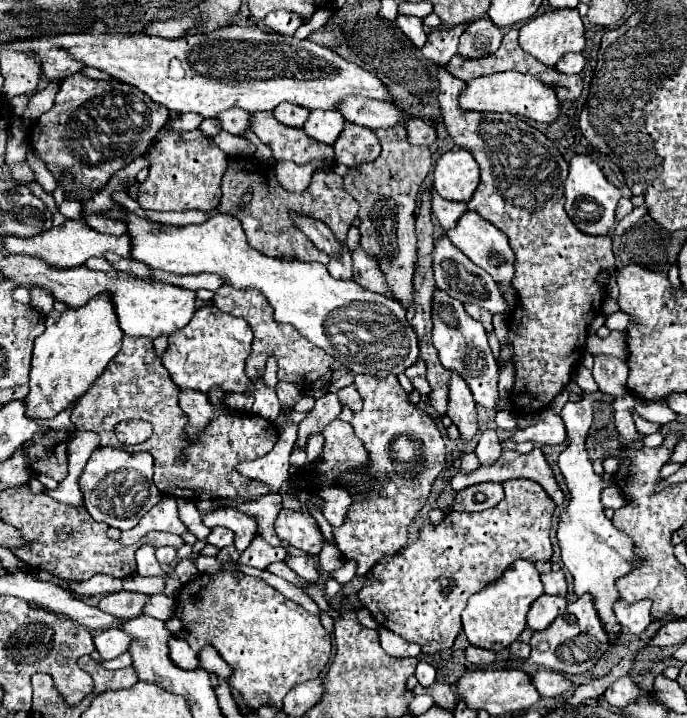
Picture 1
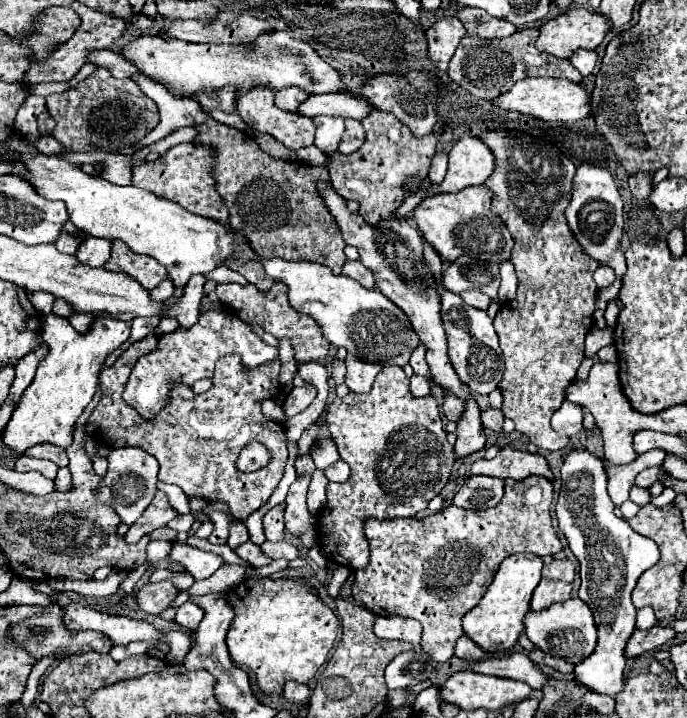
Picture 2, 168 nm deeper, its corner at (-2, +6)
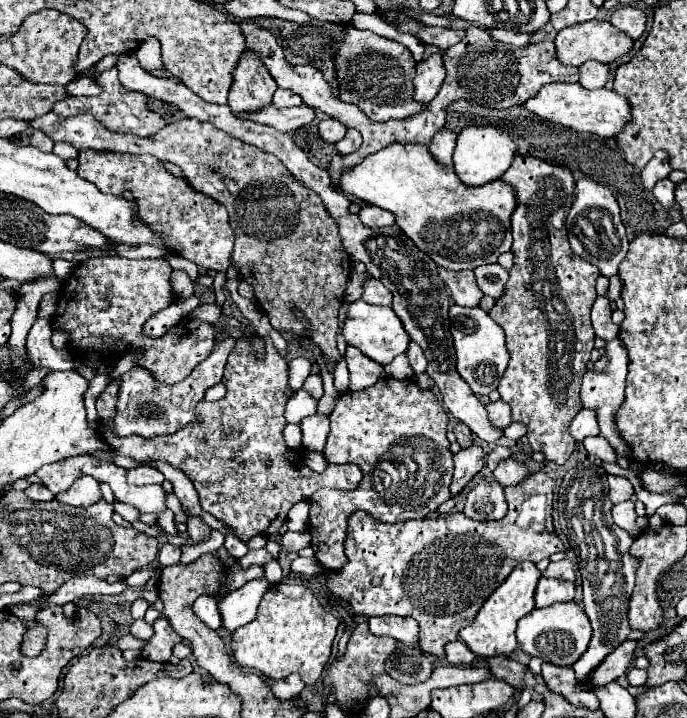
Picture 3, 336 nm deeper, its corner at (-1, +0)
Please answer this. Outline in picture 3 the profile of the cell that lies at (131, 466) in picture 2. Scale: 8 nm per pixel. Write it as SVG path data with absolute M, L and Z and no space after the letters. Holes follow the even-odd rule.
M139 466L139 468L131 468L127 470L127 484L135 484L135 486L145 486L145 484L161 484L165 478L157 468L151 466Z

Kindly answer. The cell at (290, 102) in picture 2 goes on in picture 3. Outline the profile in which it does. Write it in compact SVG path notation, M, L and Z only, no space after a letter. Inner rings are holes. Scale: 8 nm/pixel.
M277 90L275 92L275 96L273 96L273 104L277 106L277 108L291 108L291 106L301 106L303 104L303 100L301 100L301 96L299 94L295 94L295 92L291 92L291 90Z

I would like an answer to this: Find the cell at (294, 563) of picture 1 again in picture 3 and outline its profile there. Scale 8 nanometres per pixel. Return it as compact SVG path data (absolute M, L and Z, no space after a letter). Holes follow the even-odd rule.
M261 548L261 550L249 550L247 556L239 560L239 564L241 564L243 568L249 568L249 566L253 566L253 564L265 566L265 564L269 564L269 562L273 562L273 560L275 560L275 558L273 558L265 548Z

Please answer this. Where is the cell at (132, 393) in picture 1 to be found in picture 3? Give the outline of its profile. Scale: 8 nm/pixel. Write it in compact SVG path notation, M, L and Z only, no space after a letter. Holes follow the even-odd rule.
M241 338L227 360L223 378L227 394L217 402L199 402L195 406L195 420L171 436L155 436L147 440L139 436L115 436L115 432L111 432L119 396L119 378L111 380L97 398L99 434L111 448L115 448L115 452L131 456L133 460L163 460L185 472L199 494L203 510L231 526L243 542L255 534L271 536L279 532L287 520L289 508L295 502L309 500L315 490L353 490L363 478L357 464L327 464L323 474L299 472L299 468L305 468L301 454L291 448L287 450L283 440L283 410L293 396L288 384L287 360L277 354L271 340L265 340L265 358L255 360L251 358L249 344L251 338Z

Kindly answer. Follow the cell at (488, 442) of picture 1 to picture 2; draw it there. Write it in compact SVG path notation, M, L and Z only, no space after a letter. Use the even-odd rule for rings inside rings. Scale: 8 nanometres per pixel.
M486 408L482 410L482 424L484 428L492 430L492 432L500 432L502 424L504 424L504 414L498 408Z

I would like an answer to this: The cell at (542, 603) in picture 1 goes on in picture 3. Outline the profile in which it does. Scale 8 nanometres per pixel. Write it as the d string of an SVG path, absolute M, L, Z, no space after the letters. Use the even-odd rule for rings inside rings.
M541 578L537 584L537 590L535 590L535 606L547 608L555 602L571 602L573 596L575 596L573 582Z

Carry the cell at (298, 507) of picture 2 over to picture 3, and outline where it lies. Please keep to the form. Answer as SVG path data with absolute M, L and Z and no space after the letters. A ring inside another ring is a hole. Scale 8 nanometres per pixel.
M287 530L281 536L281 546L287 548L289 552L299 552L301 548L309 546L309 532L291 532L291 530Z

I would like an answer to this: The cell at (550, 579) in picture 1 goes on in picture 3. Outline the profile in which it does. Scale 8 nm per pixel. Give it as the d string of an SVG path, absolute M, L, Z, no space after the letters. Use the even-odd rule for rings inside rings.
M565 558L561 562L551 562L547 566L547 570L543 572L545 578L559 578L559 580L569 580L573 582L575 580L575 572L573 572L573 564Z

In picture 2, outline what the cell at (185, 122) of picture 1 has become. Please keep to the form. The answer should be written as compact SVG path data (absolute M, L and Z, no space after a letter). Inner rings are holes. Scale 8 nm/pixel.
M114 240L112 256L104 264L104 268L110 270L110 272L128 274L130 278L134 278L146 290L152 290L154 286L158 286L162 280L168 278L166 268L158 260L154 260L152 256L136 254L124 242L118 242L118 240Z

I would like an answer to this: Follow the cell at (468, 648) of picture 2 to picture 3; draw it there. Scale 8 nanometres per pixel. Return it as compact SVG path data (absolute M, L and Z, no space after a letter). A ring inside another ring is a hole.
M463 640L449 642L445 648L445 654L447 654L447 662L457 664L457 666L467 666L475 660L475 654L463 644Z

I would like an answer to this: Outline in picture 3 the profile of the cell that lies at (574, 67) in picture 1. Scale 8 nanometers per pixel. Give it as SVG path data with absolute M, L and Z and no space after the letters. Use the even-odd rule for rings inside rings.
M587 62L579 66L579 84L587 90L603 88L607 82L607 64L599 62Z

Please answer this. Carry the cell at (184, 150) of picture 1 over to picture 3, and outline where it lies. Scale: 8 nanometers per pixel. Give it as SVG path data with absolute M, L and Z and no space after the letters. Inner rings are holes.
M81 150L77 174L93 182L105 194L123 194L123 190L129 190L139 204L139 216L151 224L153 230L163 224L163 230L167 232L167 248L205 270L227 272L235 236L225 206L193 190L185 178L167 172L163 162L155 156Z

